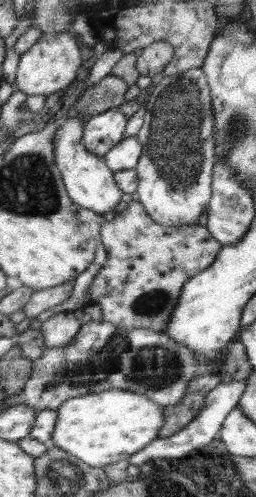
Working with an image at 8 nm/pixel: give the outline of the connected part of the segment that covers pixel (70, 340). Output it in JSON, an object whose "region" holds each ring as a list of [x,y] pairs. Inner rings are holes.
{"region":[[[73,312],[51,315],[40,328],[46,348],[65,348],[69,344],[74,344],[81,325],[81,320],[76,318]]]}

